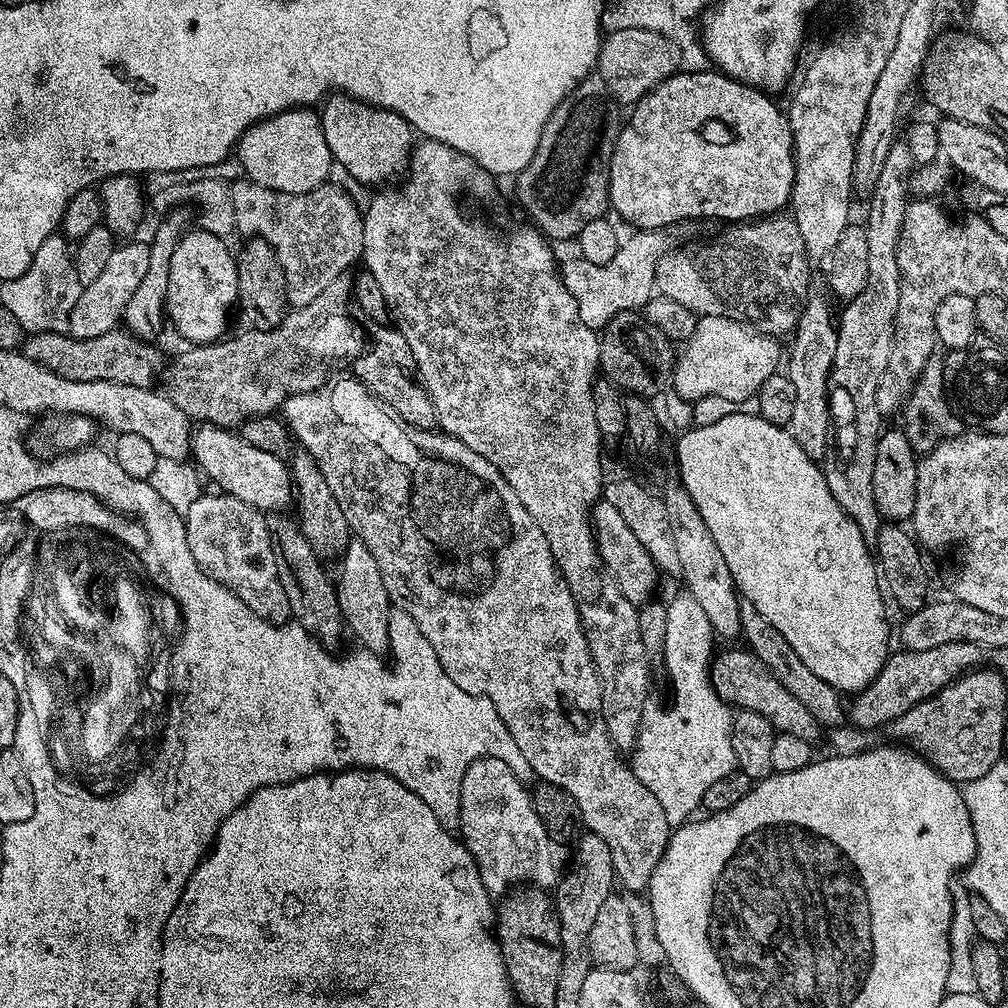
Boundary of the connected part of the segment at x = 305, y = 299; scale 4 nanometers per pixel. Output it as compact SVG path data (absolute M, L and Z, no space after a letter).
M241 178L231 185L233 222L235 231L244 238L260 237L269 243L277 254L277 260L285 272L288 291L287 303L301 308L321 299L324 292L352 263L361 259L364 250L364 218L361 209L333 182L325 182L306 194L286 194L258 186L252 180Z

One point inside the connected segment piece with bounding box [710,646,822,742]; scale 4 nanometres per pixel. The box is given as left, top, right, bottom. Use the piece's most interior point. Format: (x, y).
(738, 676)

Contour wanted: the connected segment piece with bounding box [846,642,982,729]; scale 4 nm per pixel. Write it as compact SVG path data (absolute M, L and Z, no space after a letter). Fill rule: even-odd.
M946 642L946 646L933 646L931 650L917 652L899 651L893 651L874 680L851 697L852 708L850 704L846 716L858 727L883 729L918 702L929 700L953 680L973 671L981 663L982 656L981 649L970 642Z

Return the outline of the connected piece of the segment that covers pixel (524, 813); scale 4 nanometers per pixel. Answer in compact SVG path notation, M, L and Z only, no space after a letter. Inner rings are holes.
M483 756L480 760L474 761L466 770L462 778L462 810L458 832L478 866L486 890L493 897L503 897L509 890L523 885L520 884L523 880L528 883L525 885L535 886L540 890L552 890L555 889L562 875L561 845L556 844L550 838L546 826L542 826L542 818L538 818L534 810L525 781L516 777L514 770L500 763L498 758Z

